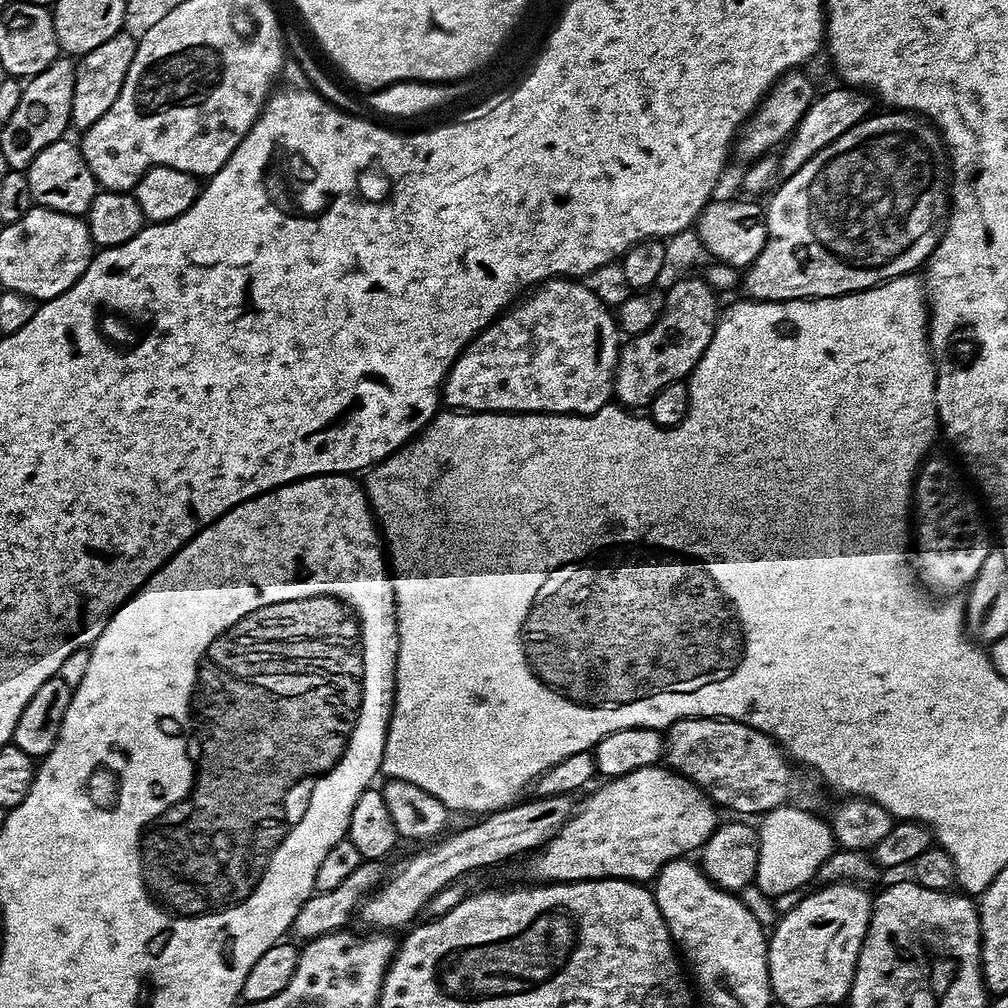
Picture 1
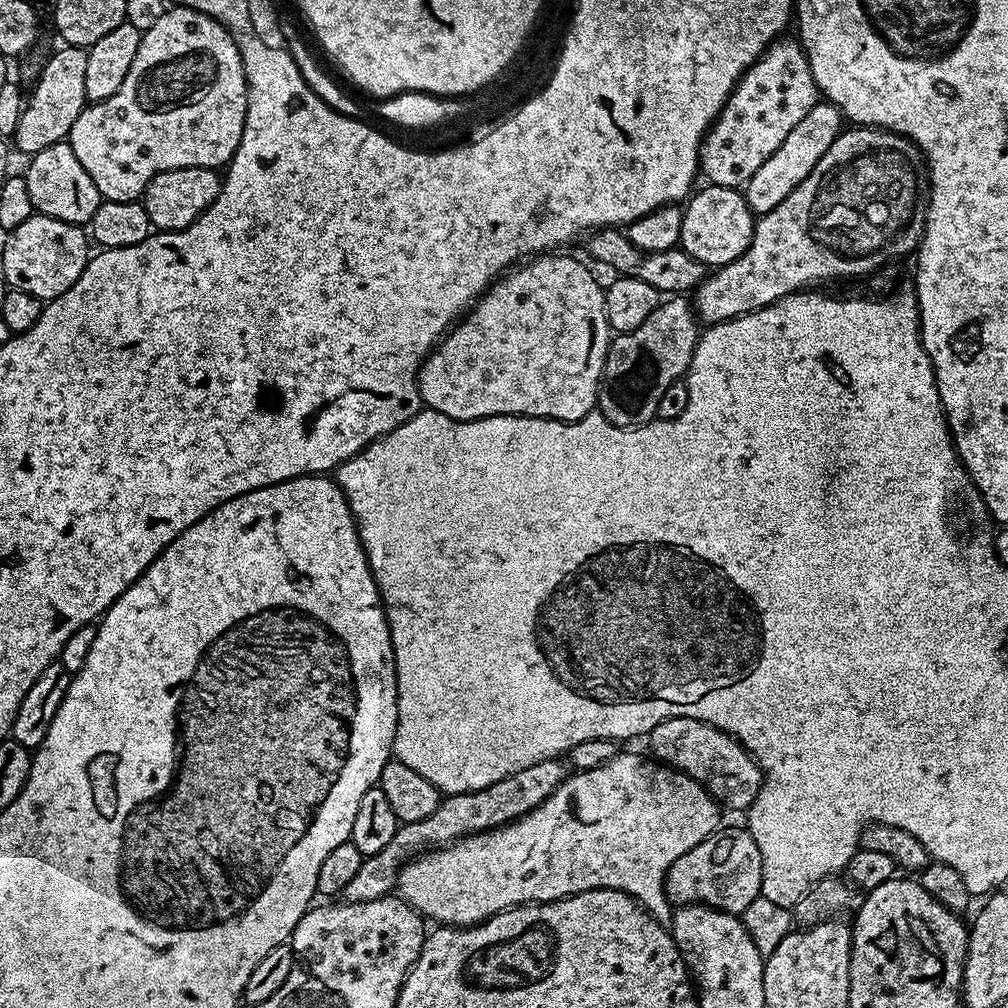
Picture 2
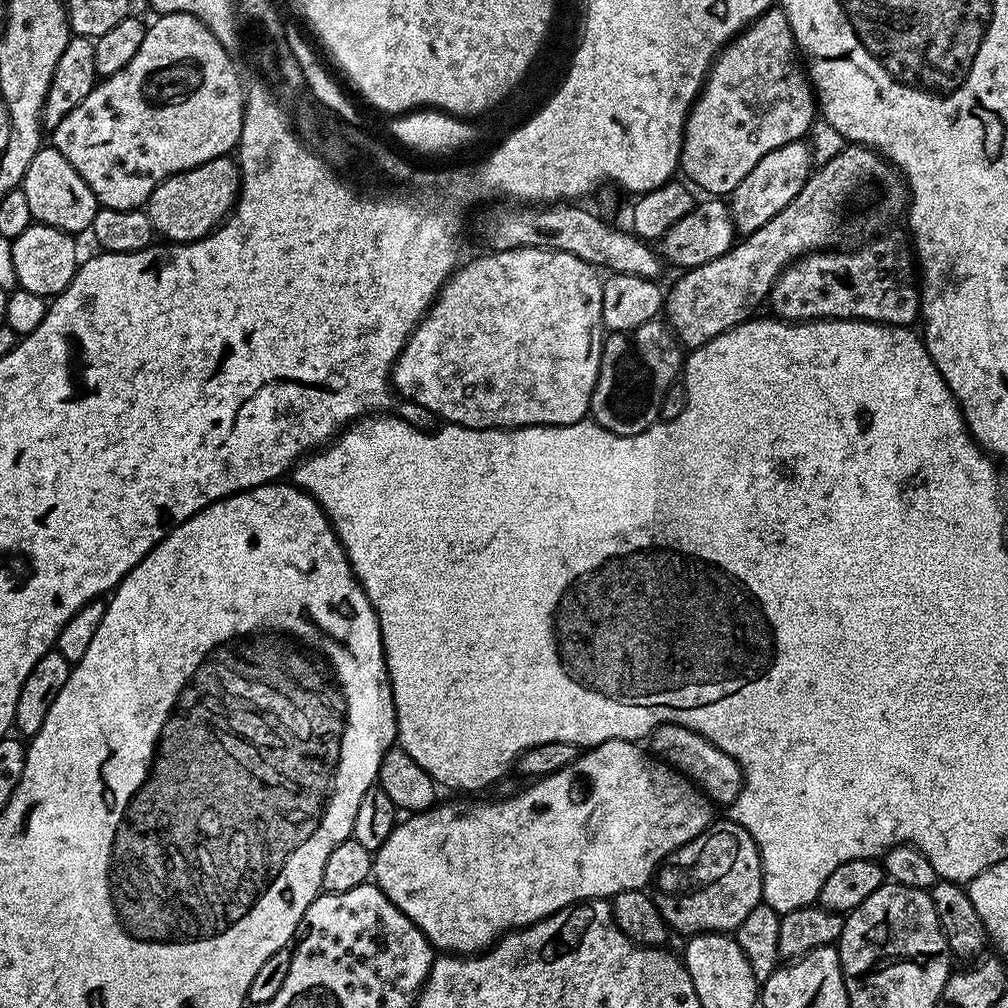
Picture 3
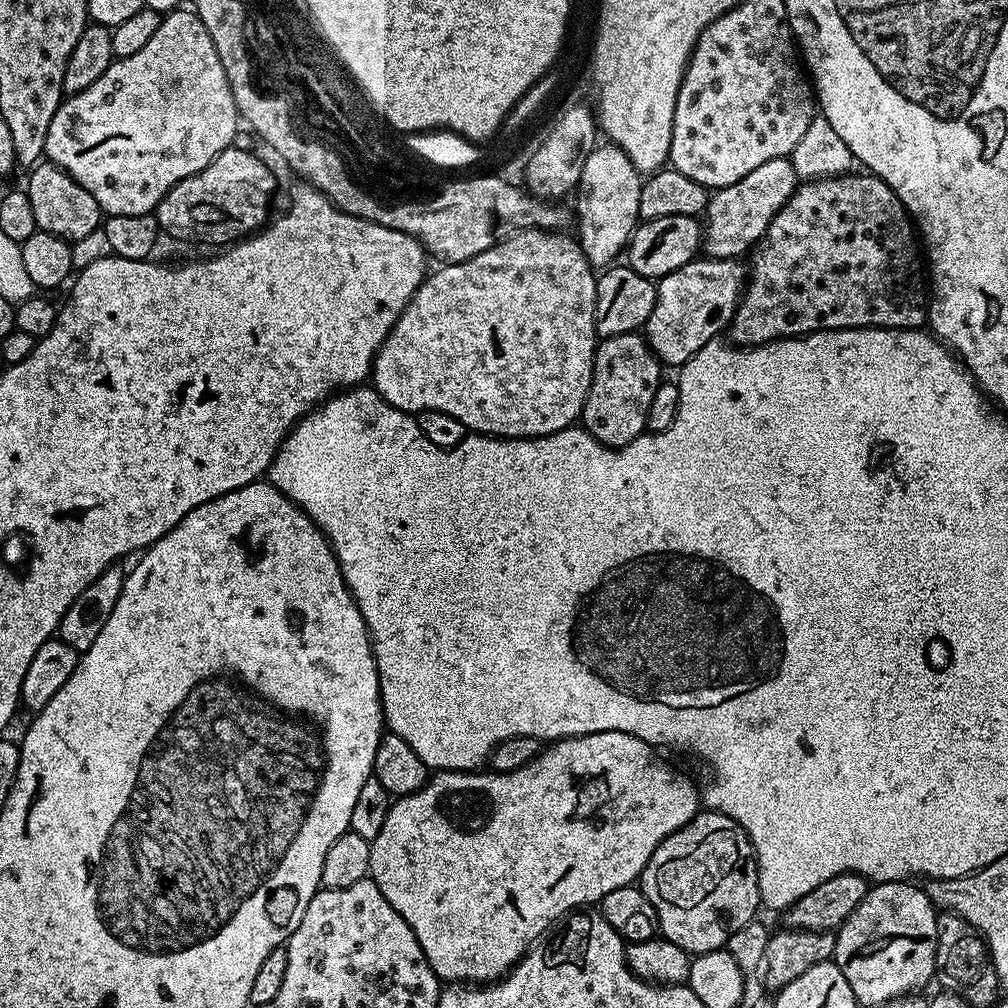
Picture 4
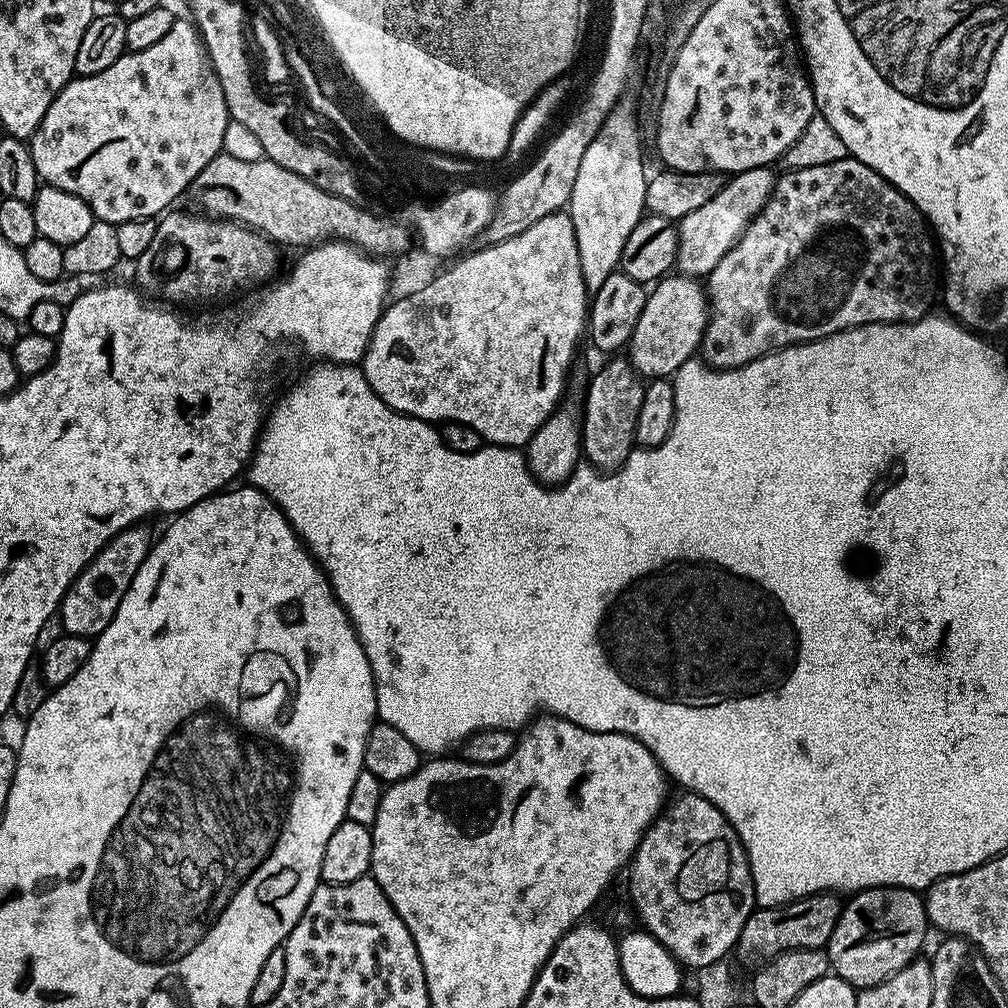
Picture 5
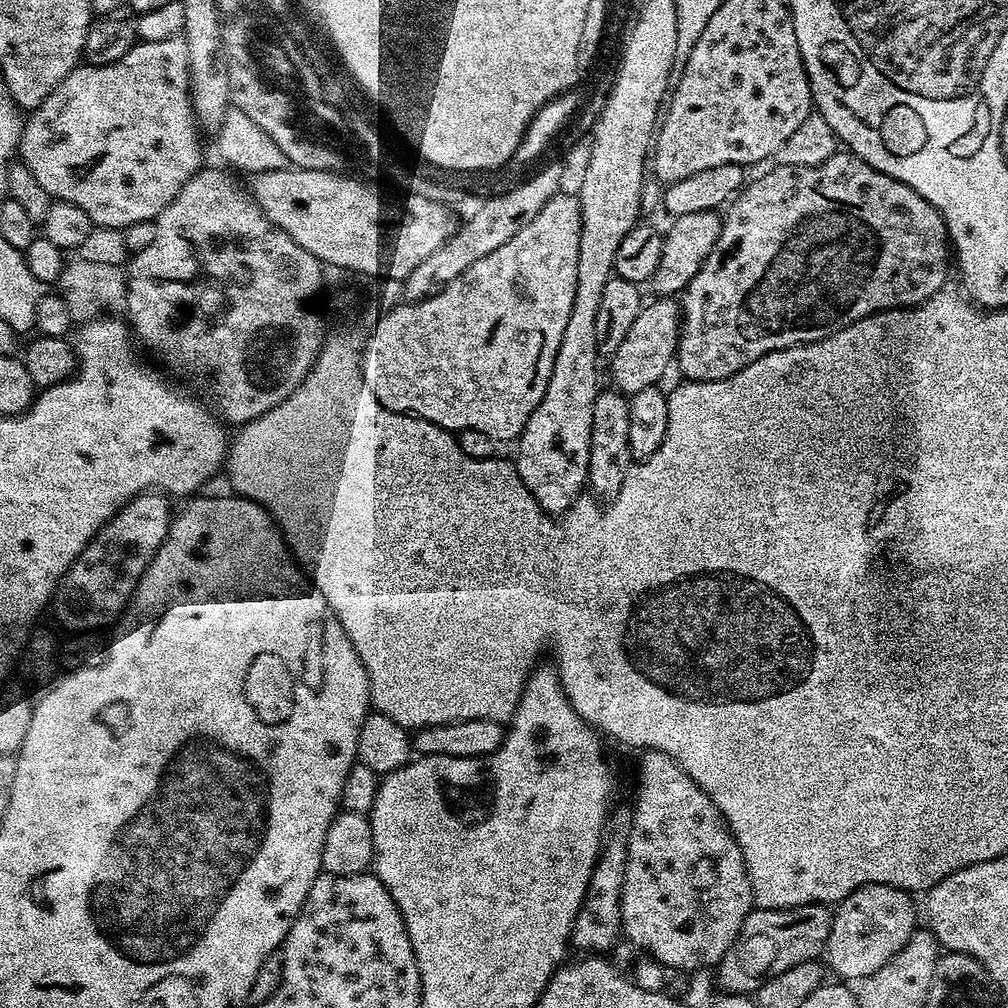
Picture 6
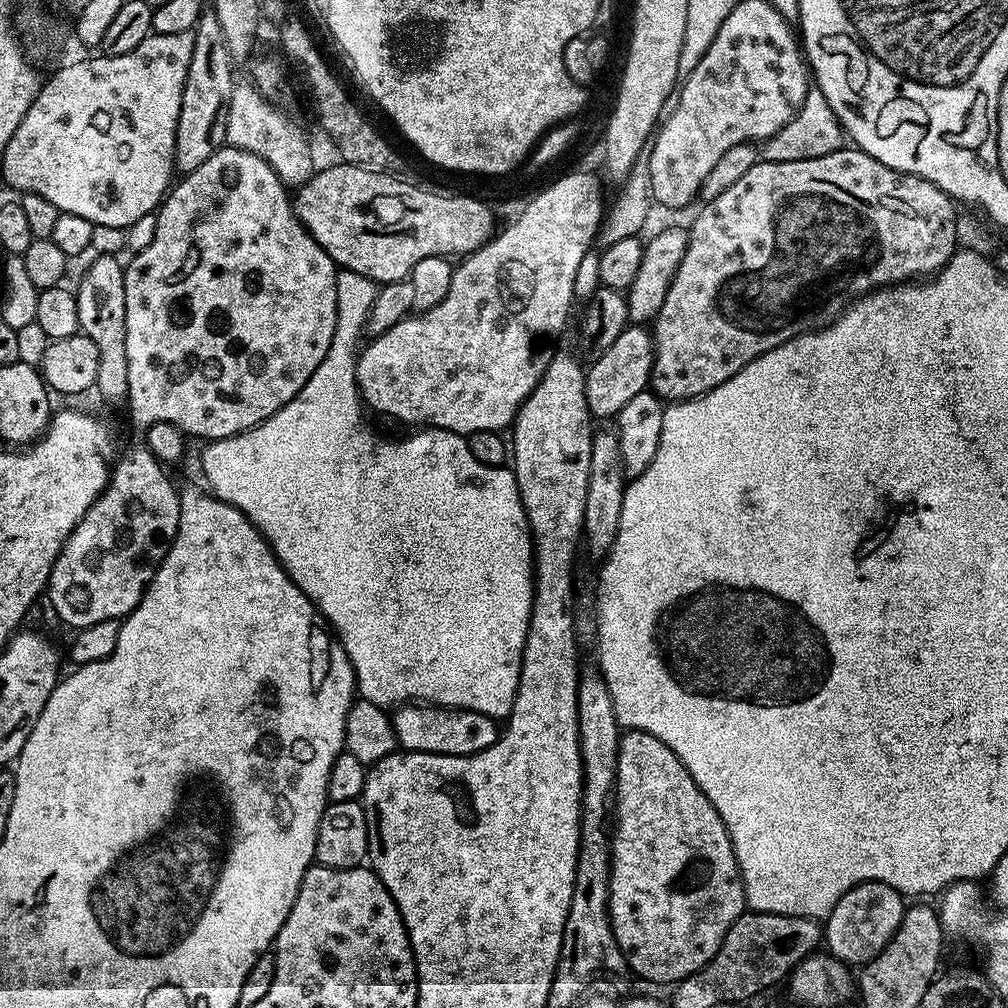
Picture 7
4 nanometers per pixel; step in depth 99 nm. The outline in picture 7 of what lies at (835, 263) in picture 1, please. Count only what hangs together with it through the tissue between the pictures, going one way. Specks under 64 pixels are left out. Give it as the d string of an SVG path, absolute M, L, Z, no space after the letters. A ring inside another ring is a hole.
M629 326L614 338L613 344L600 356L591 361L592 369L587 369L584 385L588 411L593 417L614 418L634 398L634 394L645 391L652 379L652 333L644 326Z

